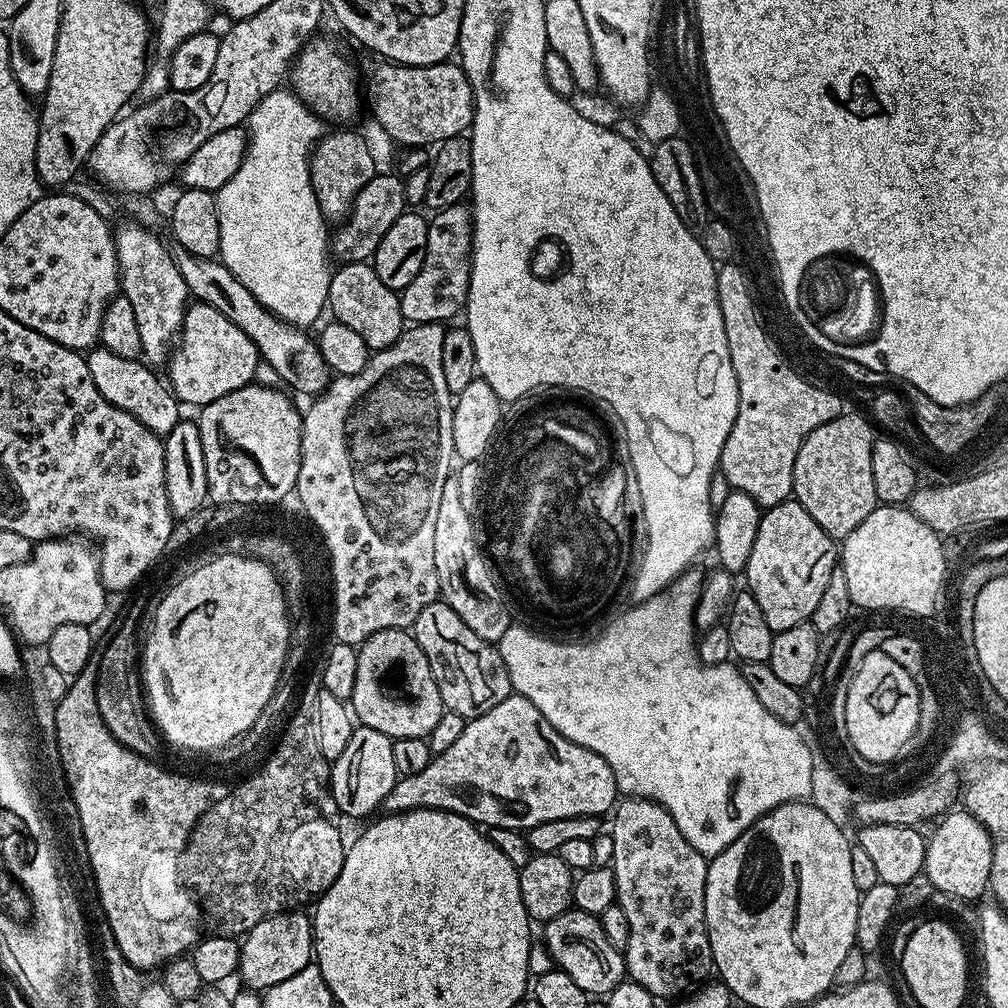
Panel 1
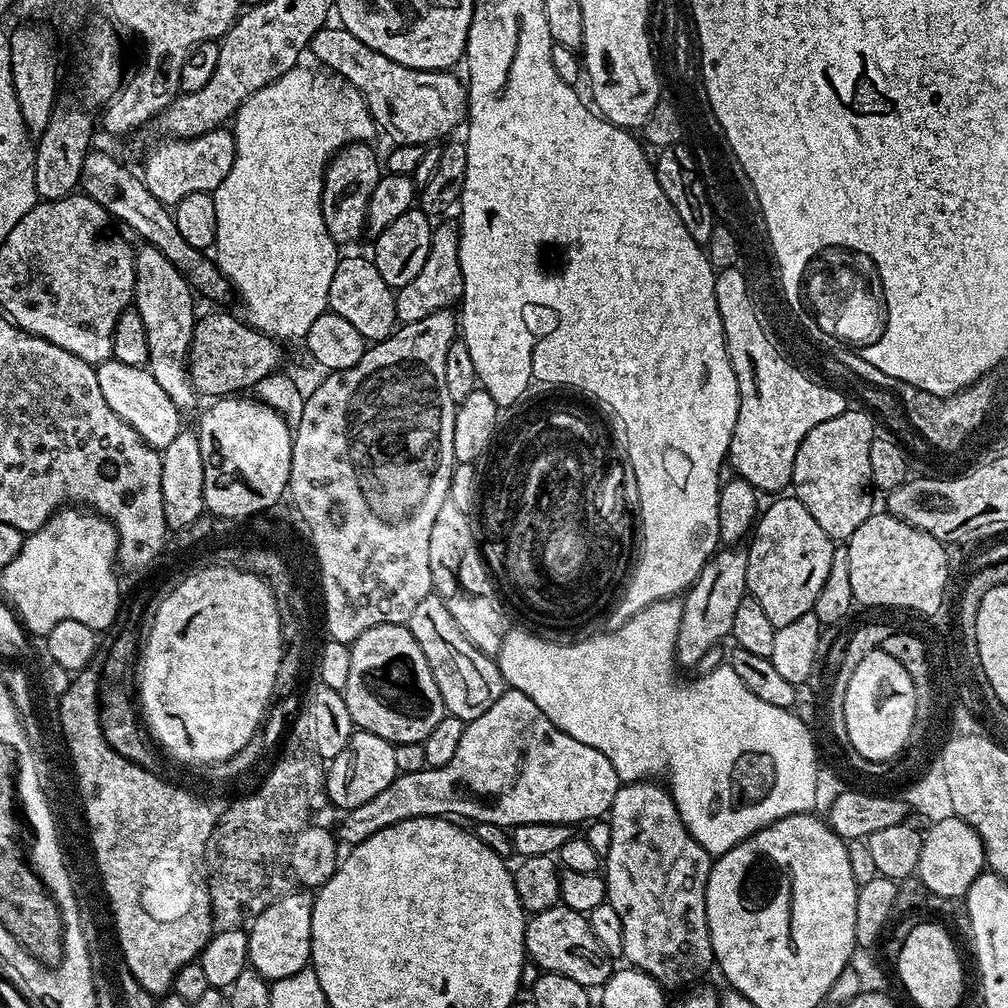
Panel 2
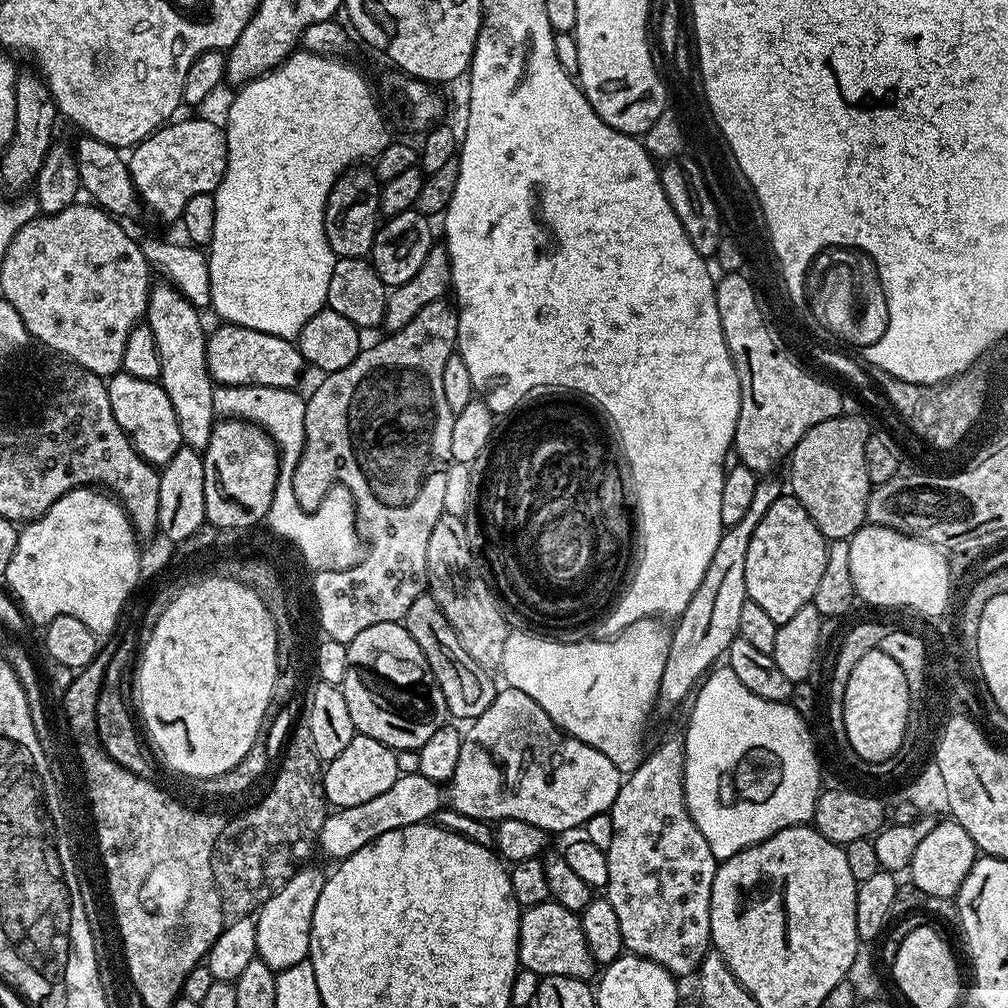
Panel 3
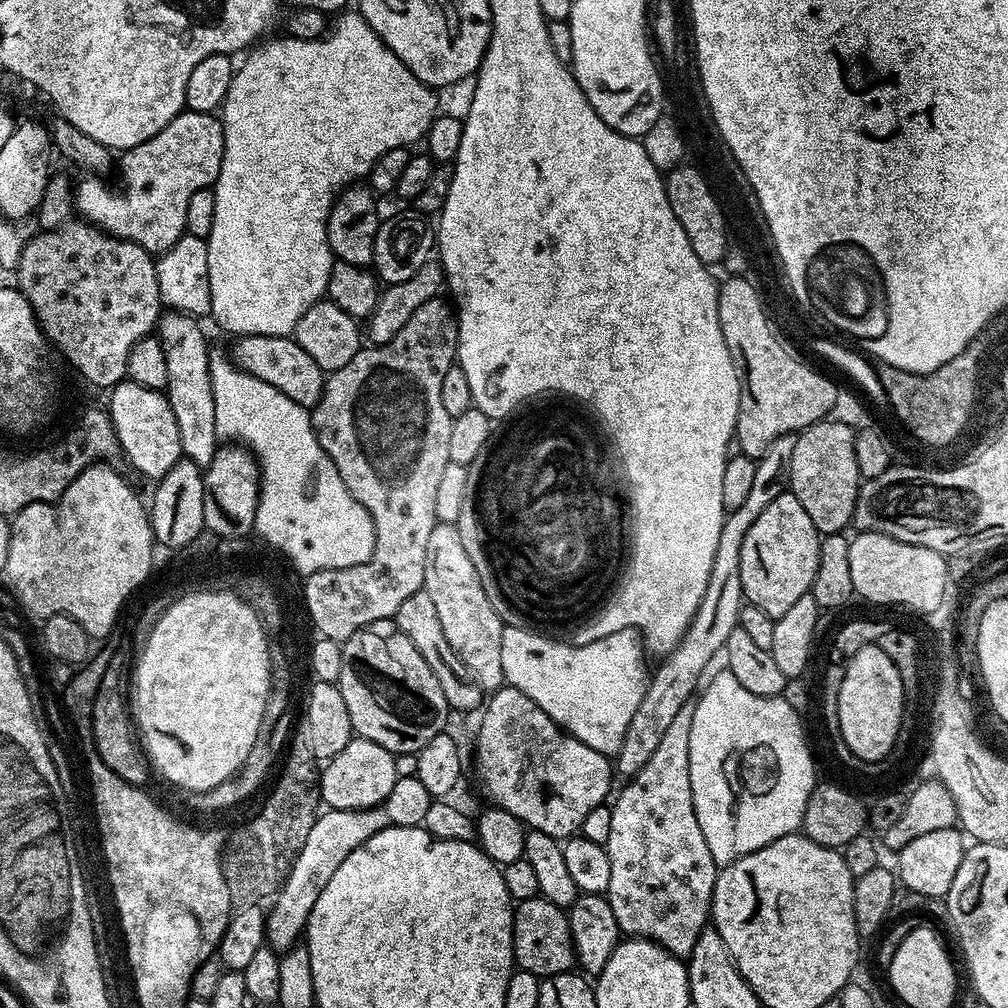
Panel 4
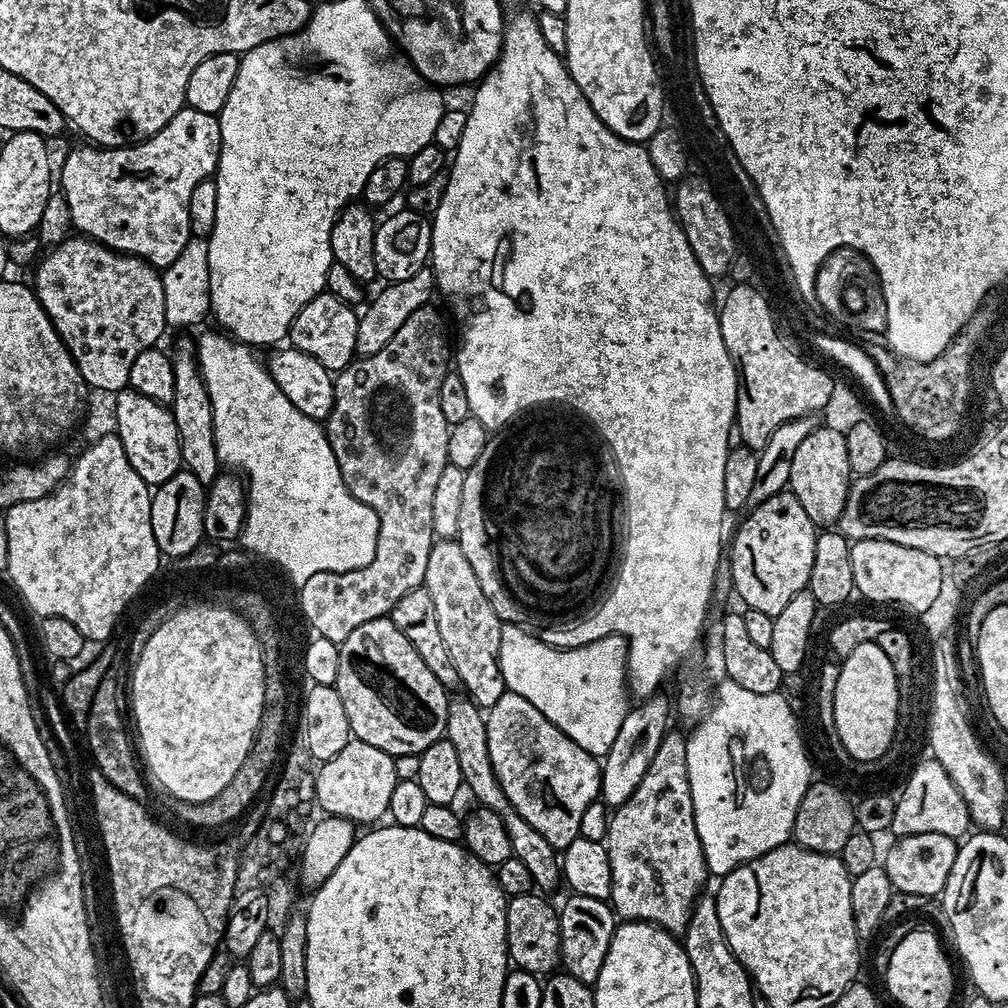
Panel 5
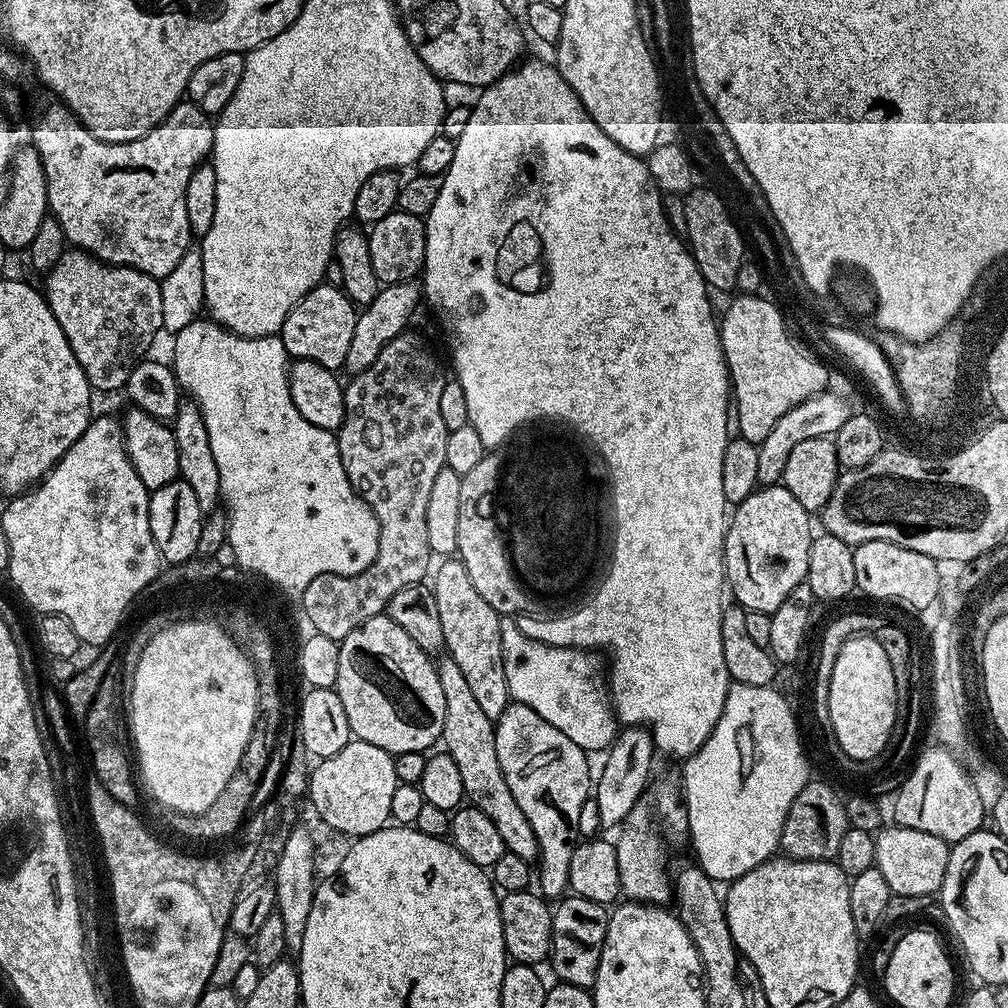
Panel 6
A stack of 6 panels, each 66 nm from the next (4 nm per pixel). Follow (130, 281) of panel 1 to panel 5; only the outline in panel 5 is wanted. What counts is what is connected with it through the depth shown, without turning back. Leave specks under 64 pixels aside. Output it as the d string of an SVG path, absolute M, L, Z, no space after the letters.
M182 337L176 349L171 349L170 355L174 366L174 398L170 411L178 426L180 463L187 472L194 474L194 478L198 478L198 482L207 486L221 475L222 465L214 442L214 414L210 410L210 394L206 394L204 380L200 377L200 364L196 360L193 337Z

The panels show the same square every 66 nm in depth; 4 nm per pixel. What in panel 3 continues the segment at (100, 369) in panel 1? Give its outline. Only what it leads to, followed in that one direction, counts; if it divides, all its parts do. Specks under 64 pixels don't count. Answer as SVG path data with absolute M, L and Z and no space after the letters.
M123 370L115 376L107 377L110 410L114 410L114 418L118 426L132 439L138 454L148 464L163 466L178 454L184 444L182 430L178 430L178 414L174 414L174 406L170 398L166 398L166 390L159 382L146 378L134 378Z

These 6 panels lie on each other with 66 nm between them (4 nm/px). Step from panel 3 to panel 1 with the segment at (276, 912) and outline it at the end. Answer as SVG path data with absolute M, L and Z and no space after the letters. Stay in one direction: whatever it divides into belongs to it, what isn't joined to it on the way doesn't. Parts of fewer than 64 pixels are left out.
M289 910L258 922L243 937L240 946L239 979L243 987L253 990L267 990L278 986L278 982L286 982L286 978L294 978L298 970L314 960L314 941L312 938L312 921L304 910Z

